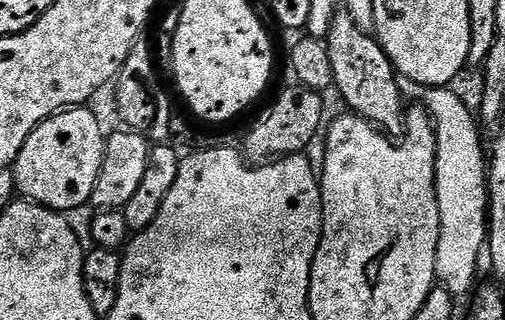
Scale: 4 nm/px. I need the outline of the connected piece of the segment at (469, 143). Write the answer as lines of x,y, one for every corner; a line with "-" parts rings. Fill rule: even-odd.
450,86
432,87
426,92
425,106
435,124
437,137
437,157
435,158
435,188
441,213
441,237
439,238
439,256
435,274
438,282
452,296
460,297
471,286
474,288
475,274
479,271
479,258
484,258
487,245
487,180
489,178
489,155
483,151
483,139
479,136
480,120
471,112
471,107

